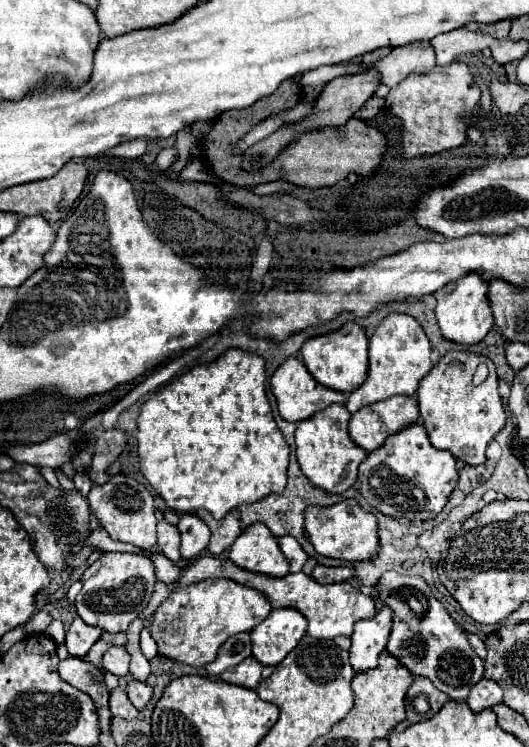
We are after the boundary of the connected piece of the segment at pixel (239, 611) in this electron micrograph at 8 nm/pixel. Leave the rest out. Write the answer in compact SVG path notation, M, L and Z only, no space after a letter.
M208 578L170 592L170 596L156 608L148 630L158 644L160 656L190 666L206 666L216 658L216 652L226 638L238 632L250 632L270 614L270 610L272 606L268 598L258 590L240 586L228 578Z

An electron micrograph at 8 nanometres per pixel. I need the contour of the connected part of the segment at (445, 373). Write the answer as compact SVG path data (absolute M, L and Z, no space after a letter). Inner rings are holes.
M470 352L446 354L424 376L418 388L418 406L432 446L438 450L452 452L454 458L470 466L486 462L486 446L506 422L504 404L498 394L498 376L494 364L490 362L490 358ZM480 364L488 366L488 378L480 386L472 386L474 370Z

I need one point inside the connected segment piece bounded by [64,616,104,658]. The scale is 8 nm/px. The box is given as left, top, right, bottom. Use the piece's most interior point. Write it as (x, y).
(80, 637)

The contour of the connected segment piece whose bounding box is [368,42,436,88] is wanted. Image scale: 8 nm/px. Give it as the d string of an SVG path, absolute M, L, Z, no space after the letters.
M414 42L394 48L388 56L372 62L368 68L376 68L382 84L394 88L410 72L426 74L436 66L436 54L430 42Z

